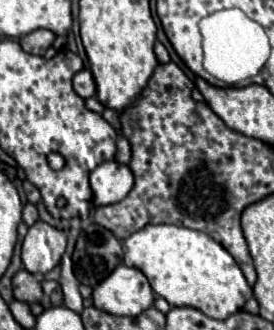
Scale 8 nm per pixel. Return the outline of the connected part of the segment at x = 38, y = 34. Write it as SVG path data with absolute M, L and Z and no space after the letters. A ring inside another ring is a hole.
M35 29L27 35L21 37L21 49L31 53L31 55L43 55L47 51L47 47L51 47L55 39L55 33L51 33L49 29Z

